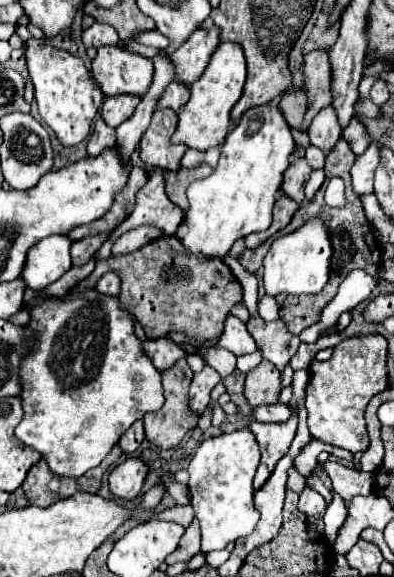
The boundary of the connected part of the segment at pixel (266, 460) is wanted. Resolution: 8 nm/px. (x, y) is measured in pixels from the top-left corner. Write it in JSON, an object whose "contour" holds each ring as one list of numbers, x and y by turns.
{"contour":[[292,409,292,417,284,423,254,421,250,425,250,429,256,435,256,441,260,443,260,449,262,449,260,467,256,471,256,489,260,489,266,483,266,479,272,473,278,459,288,453,288,447,296,435,296,427,298,427,298,411,296,409]]}

